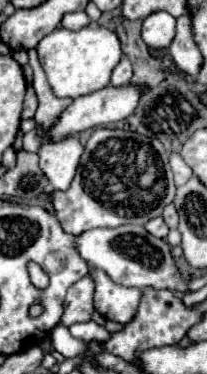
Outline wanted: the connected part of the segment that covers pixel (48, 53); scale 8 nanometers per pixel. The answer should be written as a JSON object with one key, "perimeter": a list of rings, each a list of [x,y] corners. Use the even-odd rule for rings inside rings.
{"perimeter":[[[85,26],[75,32],[57,28],[37,44],[37,52],[49,86],[57,98],[79,98],[109,86],[111,72],[123,56],[119,38],[103,26]]]}

